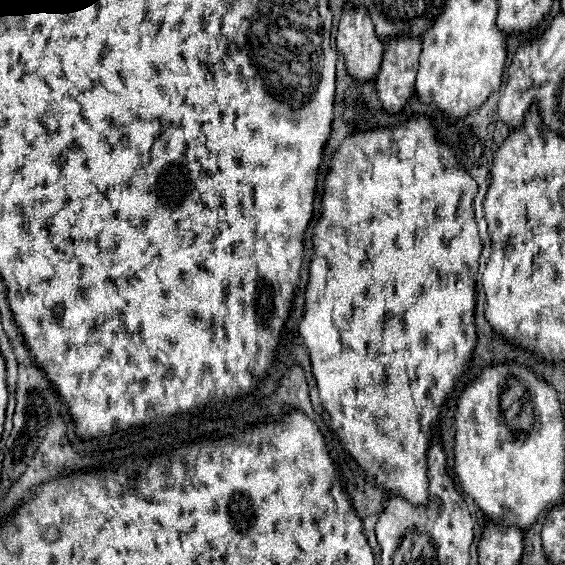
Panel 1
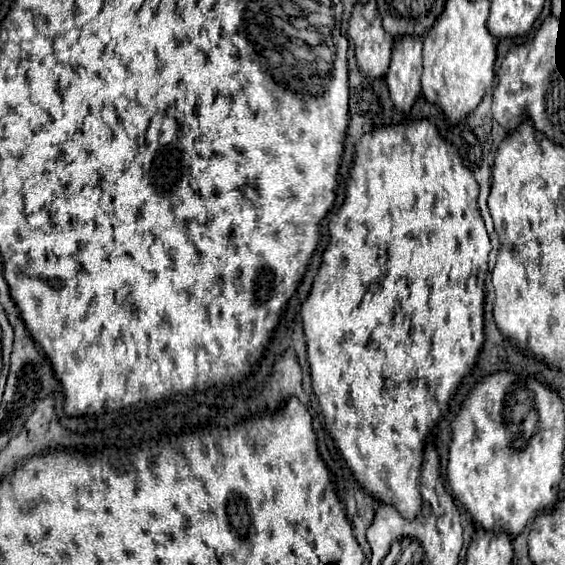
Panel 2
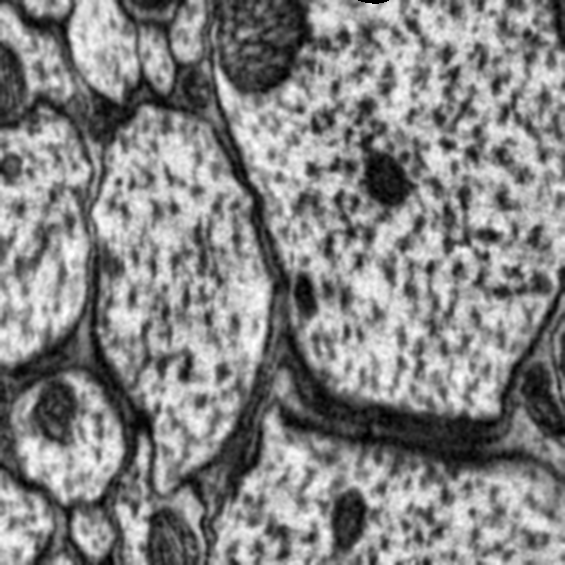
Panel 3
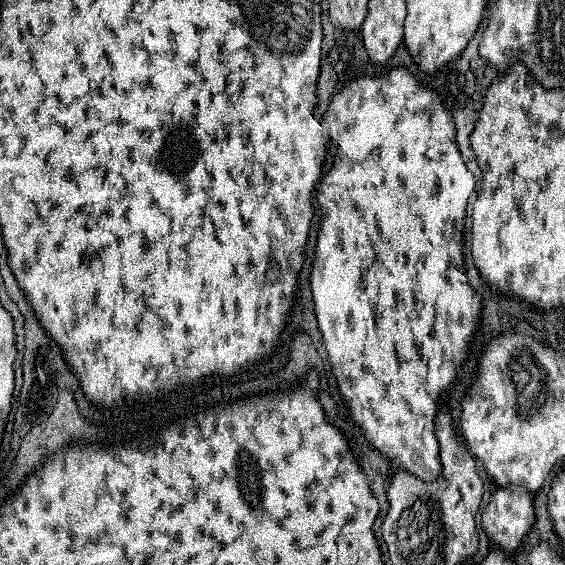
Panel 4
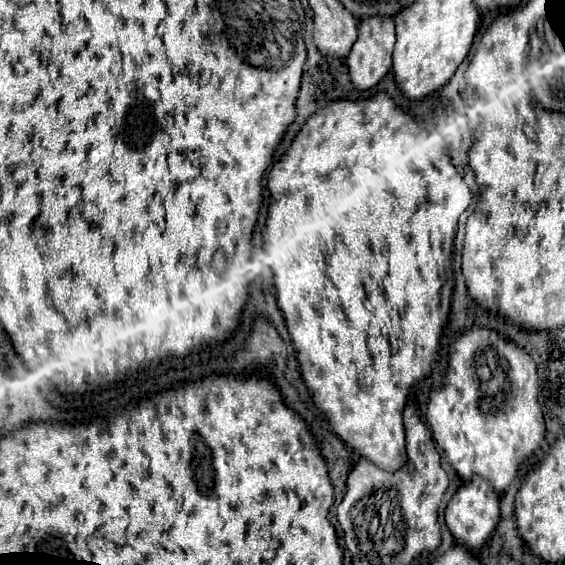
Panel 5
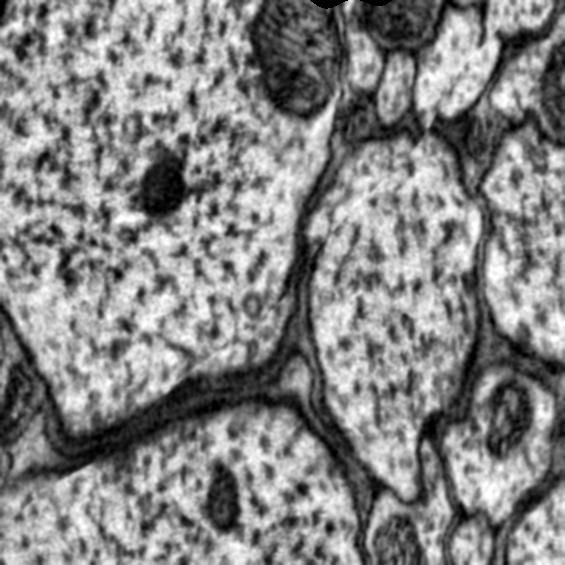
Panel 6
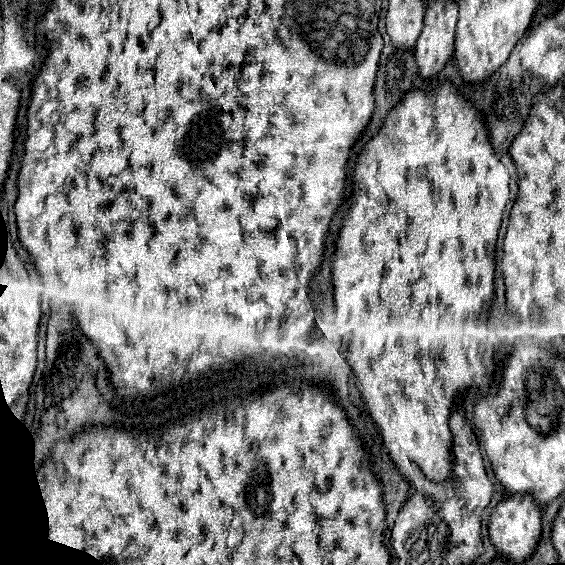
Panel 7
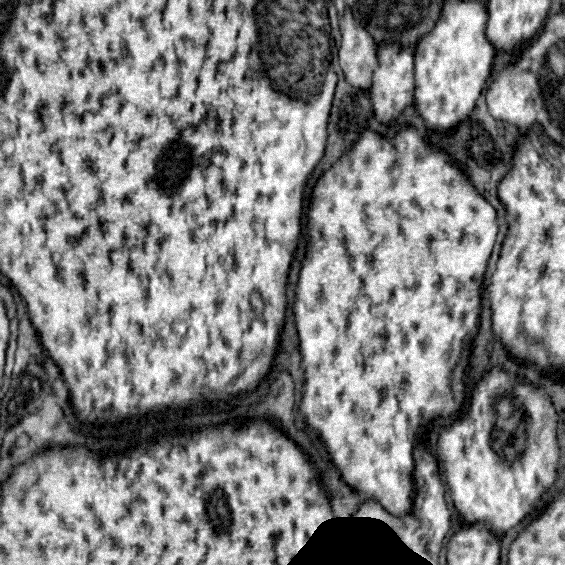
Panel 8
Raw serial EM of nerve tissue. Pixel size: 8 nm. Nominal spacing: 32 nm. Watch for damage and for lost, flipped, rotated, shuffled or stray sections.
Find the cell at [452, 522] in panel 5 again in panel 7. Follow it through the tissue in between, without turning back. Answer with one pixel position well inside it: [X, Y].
[515, 525]

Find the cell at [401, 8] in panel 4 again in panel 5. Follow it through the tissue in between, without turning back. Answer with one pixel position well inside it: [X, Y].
[369, 62]

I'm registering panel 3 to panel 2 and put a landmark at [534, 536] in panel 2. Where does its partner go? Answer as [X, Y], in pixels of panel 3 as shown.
[48, 510]

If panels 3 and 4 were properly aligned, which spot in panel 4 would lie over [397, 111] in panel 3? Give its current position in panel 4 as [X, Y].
[162, 77]

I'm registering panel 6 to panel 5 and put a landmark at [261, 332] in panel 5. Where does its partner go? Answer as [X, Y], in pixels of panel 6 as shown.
[293, 362]

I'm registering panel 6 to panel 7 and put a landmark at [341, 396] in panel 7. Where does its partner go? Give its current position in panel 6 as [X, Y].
[304, 411]

